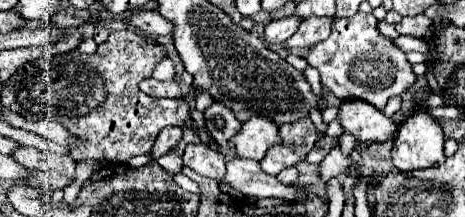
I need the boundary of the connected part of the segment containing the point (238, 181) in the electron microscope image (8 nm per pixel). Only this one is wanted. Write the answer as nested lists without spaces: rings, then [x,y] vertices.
[[[233,158],[227,162],[227,172],[221,184],[237,190],[239,194],[245,196],[257,196],[257,198],[285,198],[285,200],[295,200],[301,192],[299,186],[285,186],[281,184],[275,176],[267,176],[259,162],[255,160],[243,160],[243,158]]]

